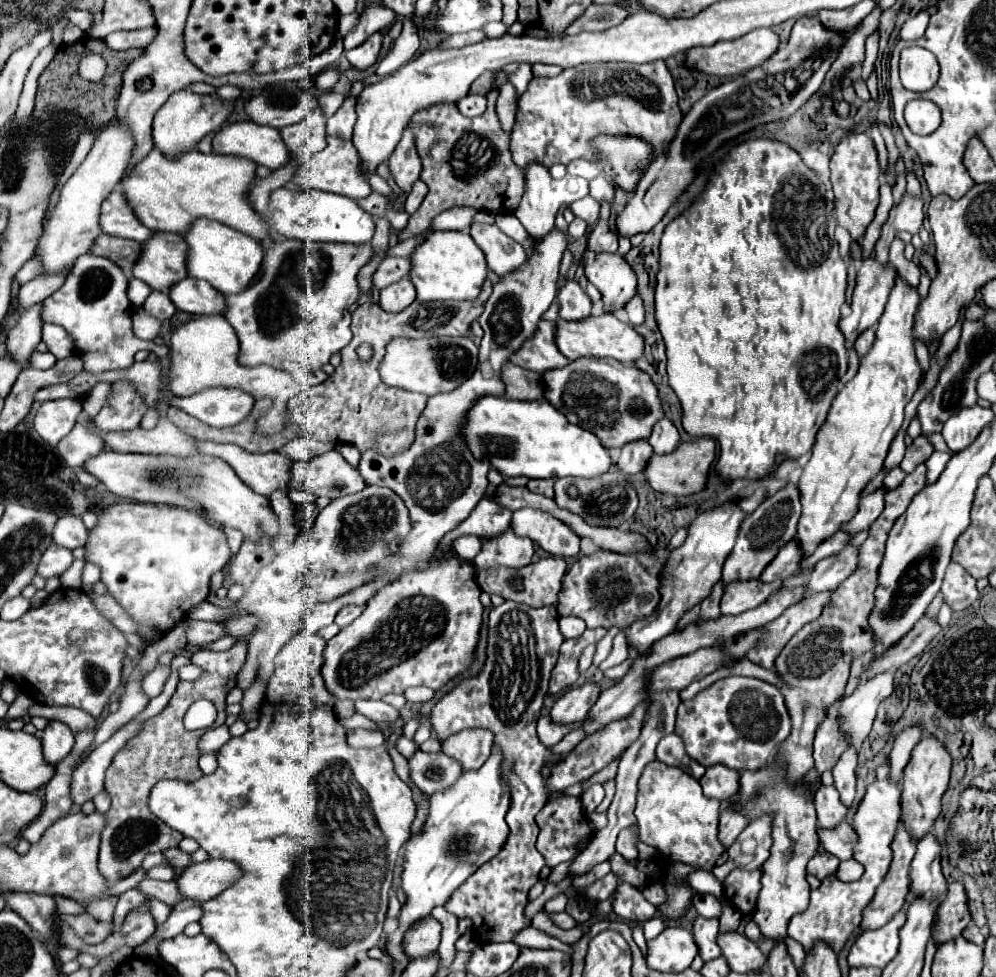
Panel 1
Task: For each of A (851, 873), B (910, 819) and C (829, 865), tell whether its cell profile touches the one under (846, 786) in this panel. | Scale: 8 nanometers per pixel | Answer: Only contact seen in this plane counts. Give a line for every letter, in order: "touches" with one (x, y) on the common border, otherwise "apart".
A: apart
B: apart
C: apart

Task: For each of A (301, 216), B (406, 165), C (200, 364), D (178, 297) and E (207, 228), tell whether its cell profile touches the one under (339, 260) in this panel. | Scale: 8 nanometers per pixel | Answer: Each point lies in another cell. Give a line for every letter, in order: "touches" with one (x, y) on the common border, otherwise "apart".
A: touches (326, 241)
B: apart
C: touches (237, 349)
D: touches (224, 303)
E: touches (251, 280)

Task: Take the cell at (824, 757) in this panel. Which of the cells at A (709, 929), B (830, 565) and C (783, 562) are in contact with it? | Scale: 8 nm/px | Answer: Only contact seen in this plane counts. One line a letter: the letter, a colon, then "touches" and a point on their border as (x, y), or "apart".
A: apart
B: apart
C: apart

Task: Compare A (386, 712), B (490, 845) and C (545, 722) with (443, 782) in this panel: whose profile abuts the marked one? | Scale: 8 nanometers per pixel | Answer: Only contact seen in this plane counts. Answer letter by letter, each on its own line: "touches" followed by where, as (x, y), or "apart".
A: apart
B: touches (448, 787)
C: apart

